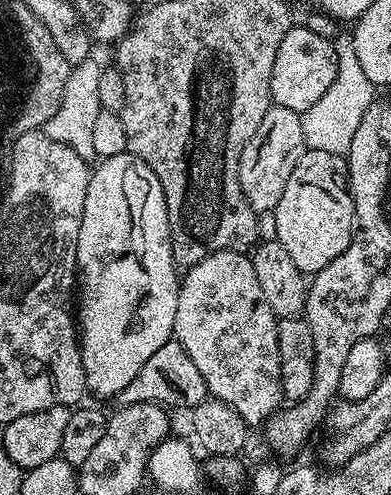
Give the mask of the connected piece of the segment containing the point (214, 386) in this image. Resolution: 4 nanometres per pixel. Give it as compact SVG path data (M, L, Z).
M218 250L205 260L201 260L197 265L190 267L184 274L187 275L182 275L179 284L179 295L177 296L174 341L180 342L185 348L185 352L189 352L193 364L197 364L197 368L201 371L201 376L205 376L207 393L210 397L229 404L229 408L233 408L237 412L237 416L241 416L241 420L247 422L248 427L262 427L268 418L272 418L277 413L284 401L283 382L279 379L279 345L277 344L277 328L279 324L273 308L269 308L269 300L265 300L265 292L261 292L261 284L257 284L257 272L253 272L250 257L246 253L237 250Z

